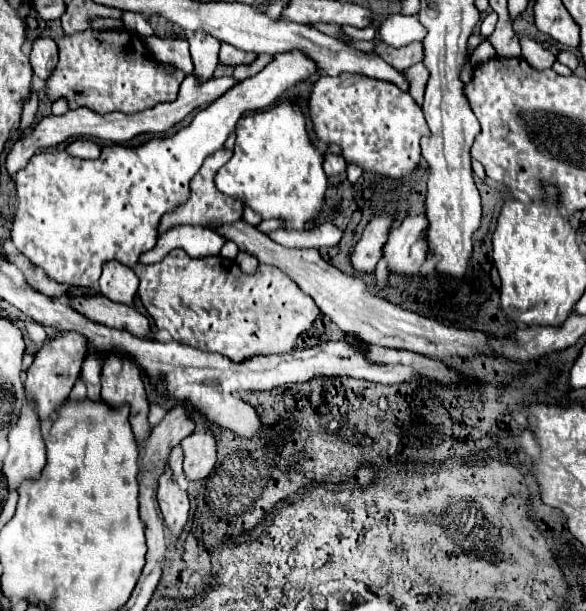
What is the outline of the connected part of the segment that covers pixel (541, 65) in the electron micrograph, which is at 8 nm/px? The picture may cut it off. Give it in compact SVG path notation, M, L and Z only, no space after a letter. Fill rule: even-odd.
M521 38L521 48L523 48L523 58L535 68L535 70L547 70L553 66L555 56L547 52L543 46L529 38Z

